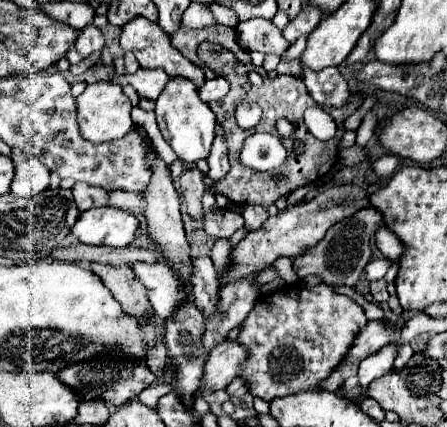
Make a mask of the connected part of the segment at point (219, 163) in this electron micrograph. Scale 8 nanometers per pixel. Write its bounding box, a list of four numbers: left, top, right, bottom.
[207,123,229,179]

